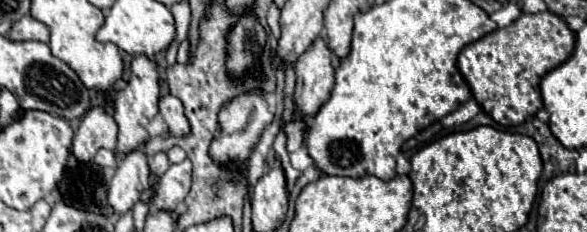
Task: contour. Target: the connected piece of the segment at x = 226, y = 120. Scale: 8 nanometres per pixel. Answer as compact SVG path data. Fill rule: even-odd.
M253 91L249 95L235 97L219 113L219 123L221 123L223 135L211 143L211 157L219 163L243 161L243 165L247 165L247 159L251 155L251 147L257 145L265 125L271 121L273 121L273 113L267 109L267 103L265 103L265 97L261 95L261 91Z

